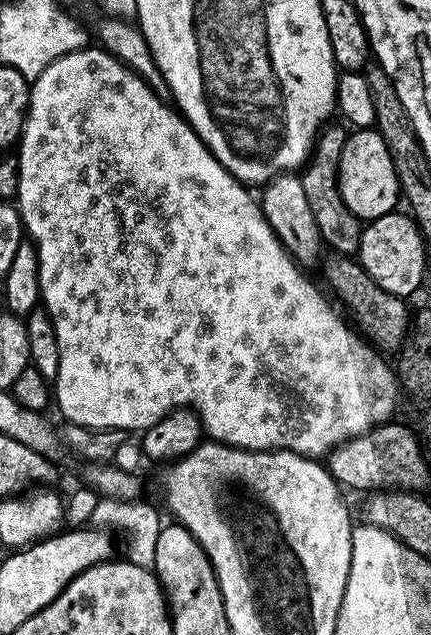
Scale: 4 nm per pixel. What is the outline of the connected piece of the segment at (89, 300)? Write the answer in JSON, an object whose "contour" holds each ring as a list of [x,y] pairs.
{"contour":[[[83,48],[72,52],[68,56],[60,56],[39,78],[33,79],[30,87],[30,109],[26,111],[26,127],[22,129],[22,140],[16,147],[16,157],[20,164],[20,188],[16,205],[22,213],[22,225],[29,241],[34,243],[38,253],[38,271],[40,272],[40,292],[42,293],[41,305],[49,314],[52,324],[56,328],[56,344],[60,344],[60,372],[54,377],[52,383],[52,398],[58,402],[58,410],[67,419],[67,423],[76,426],[91,426],[94,430],[112,428],[113,430],[125,430],[127,432],[141,432],[152,424],[156,424],[164,416],[168,416],[173,410],[189,408],[194,410],[202,421],[202,428],[207,439],[215,442],[223,442],[226,446],[235,446],[241,450],[287,450],[303,454],[305,458],[322,460],[329,455],[330,451],[337,450],[346,442],[351,442],[356,436],[368,432],[373,426],[380,426],[395,417],[394,405],[400,395],[400,382],[395,371],[385,362],[383,355],[373,345],[367,344],[353,329],[342,323],[342,318],[330,307],[330,302],[305,278],[303,267],[291,258],[290,253],[282,247],[282,242],[272,232],[272,228],[266,222],[262,214],[262,207],[256,201],[249,189],[243,183],[237,182],[231,174],[212,156],[209,148],[196,136],[196,132],[186,123],[186,119],[173,105],[167,104],[158,97],[158,93],[142,79],[139,74],[128,69],[118,58],[101,48]]]}

